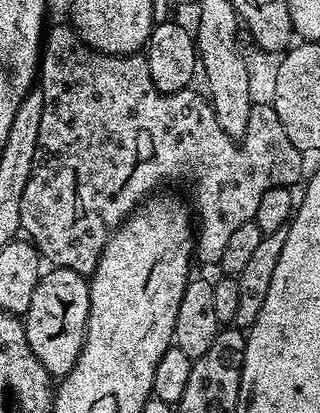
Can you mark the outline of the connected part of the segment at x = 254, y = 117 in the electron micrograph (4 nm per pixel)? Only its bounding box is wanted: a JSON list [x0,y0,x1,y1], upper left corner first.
[19,22,303,277]

